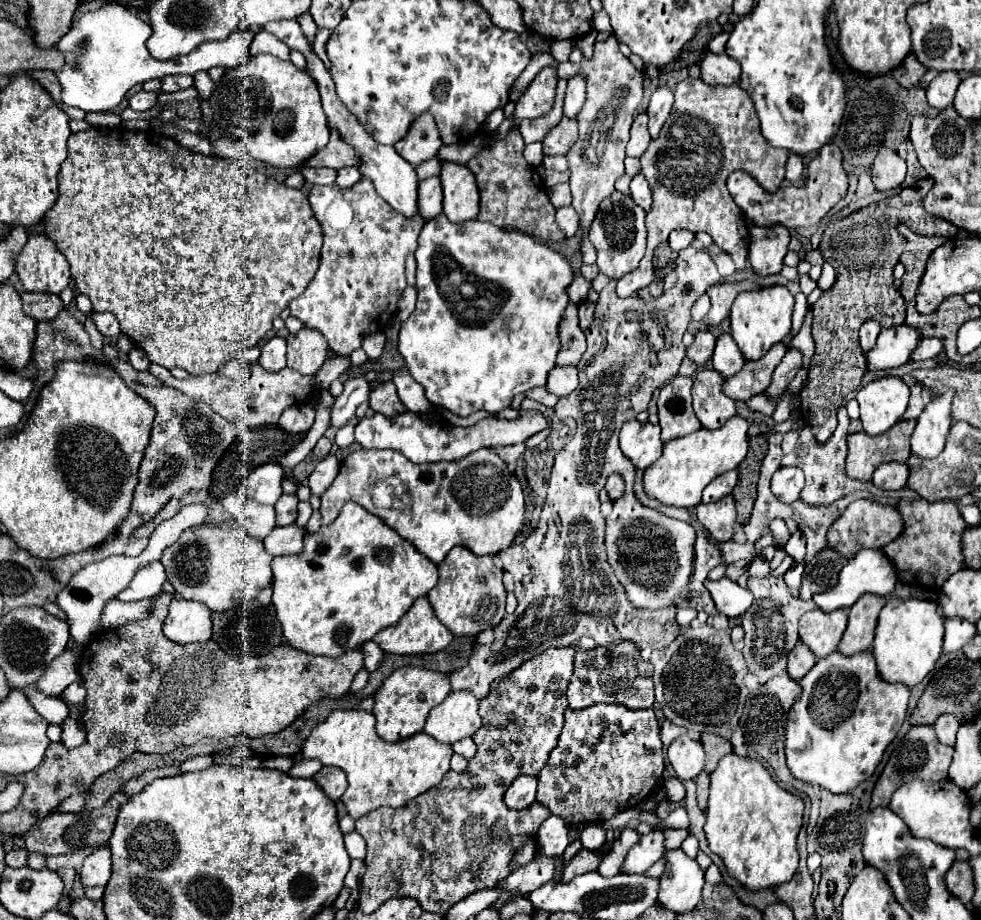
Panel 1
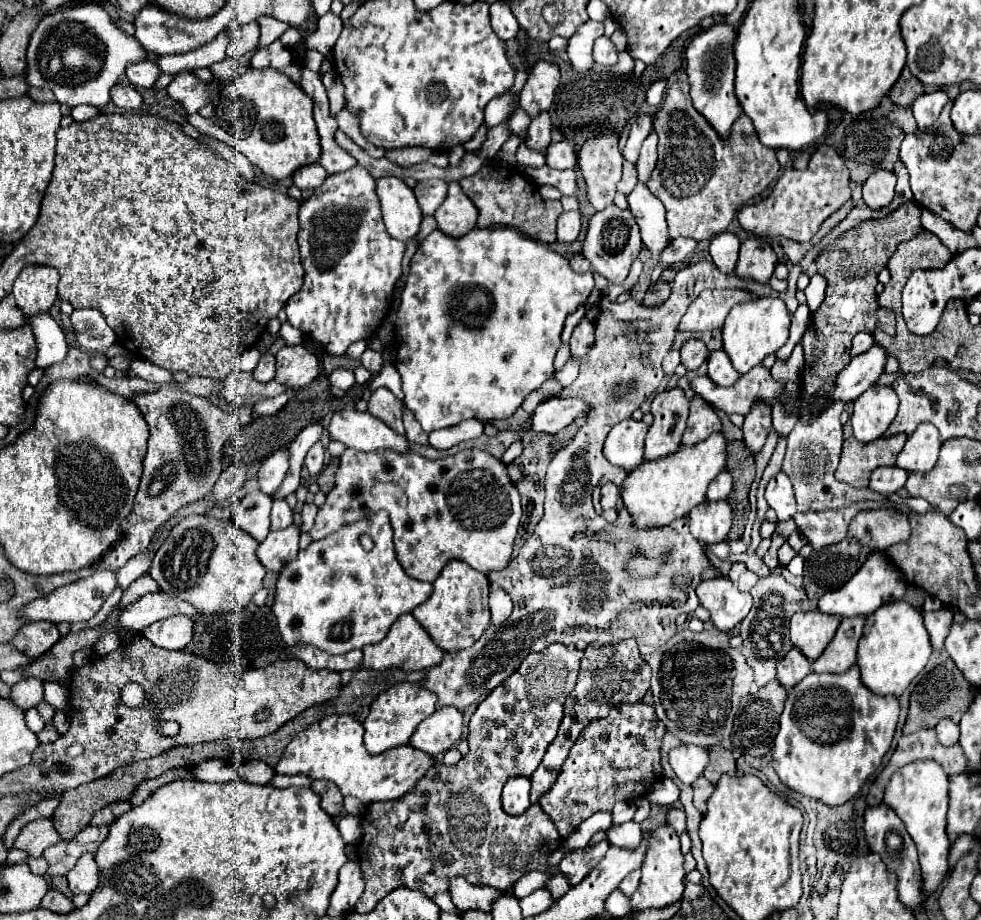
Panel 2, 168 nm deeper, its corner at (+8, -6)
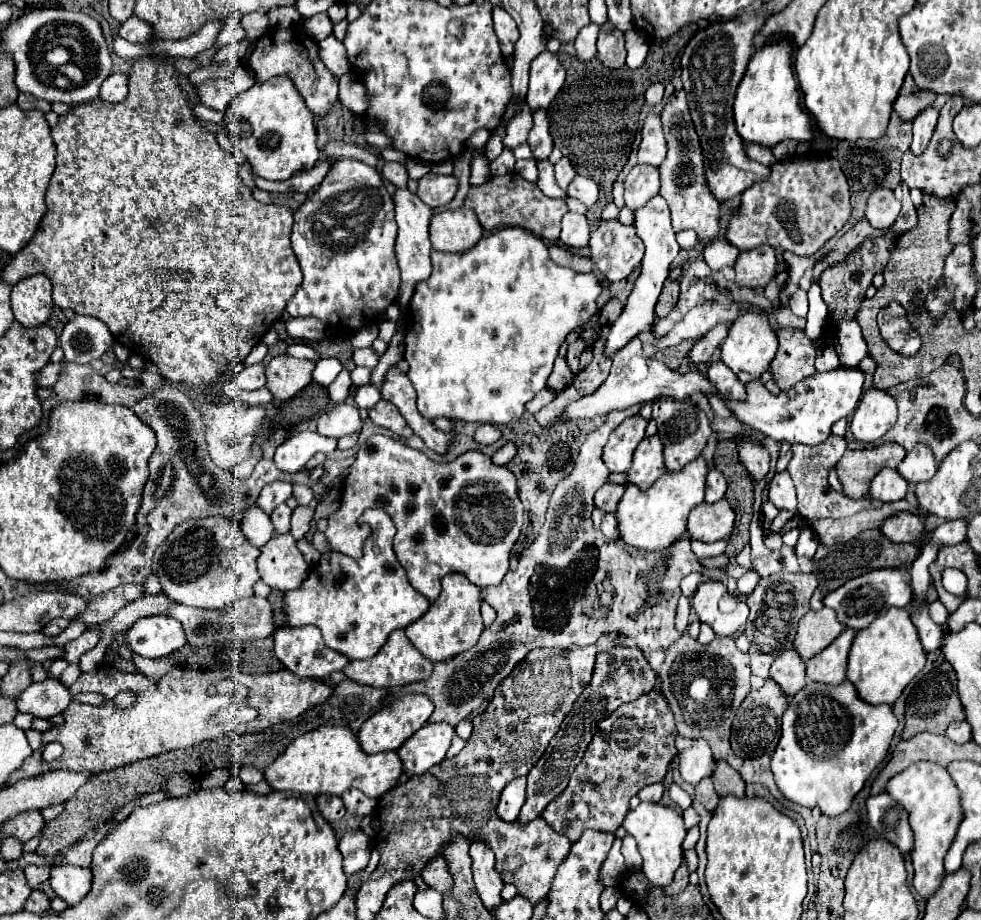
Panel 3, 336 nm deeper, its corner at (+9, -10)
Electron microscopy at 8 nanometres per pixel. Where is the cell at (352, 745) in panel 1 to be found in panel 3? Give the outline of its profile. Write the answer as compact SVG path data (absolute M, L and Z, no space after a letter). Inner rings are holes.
M322 726L298 736L274 762L264 770L264 780L280 792L292 794L334 794L342 796L348 788L358 788L370 798L380 798L392 790L404 774L404 764L396 752L368 756L350 728Z

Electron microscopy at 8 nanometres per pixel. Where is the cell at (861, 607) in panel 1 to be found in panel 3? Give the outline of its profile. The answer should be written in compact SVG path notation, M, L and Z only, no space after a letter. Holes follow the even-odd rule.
M844 630L828 648L824 648L818 656L806 662L806 674L814 682L824 684L842 684L846 680L846 662L850 654L850 646L854 642L856 632Z

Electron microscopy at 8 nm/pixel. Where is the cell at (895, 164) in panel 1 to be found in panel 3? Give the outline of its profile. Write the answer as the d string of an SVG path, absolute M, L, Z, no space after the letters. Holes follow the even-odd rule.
M876 188L866 204L866 218L874 228L890 228L900 212L900 200L890 188Z

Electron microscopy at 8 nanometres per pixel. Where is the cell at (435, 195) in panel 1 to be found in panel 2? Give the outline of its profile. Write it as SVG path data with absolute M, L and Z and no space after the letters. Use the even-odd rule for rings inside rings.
M441 178L417 182L417 186L413 190L415 190L415 198L417 198L423 214L433 214L441 206L441 202L447 198L447 182Z

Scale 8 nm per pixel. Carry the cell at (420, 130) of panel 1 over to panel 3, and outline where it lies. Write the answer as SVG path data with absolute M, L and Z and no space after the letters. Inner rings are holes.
M386 162L382 174L384 174L384 176L386 176L394 186L400 186L400 188L404 188L406 182L408 182L406 166L400 164L400 162Z

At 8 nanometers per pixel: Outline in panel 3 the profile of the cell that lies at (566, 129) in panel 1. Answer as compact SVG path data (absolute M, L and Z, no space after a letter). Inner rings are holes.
M566 156L560 158L560 160L554 164L554 172L556 172L556 182L558 182L558 186L564 188L564 190L566 190L566 186L572 182L572 178L576 176L576 172L574 172L574 168L572 168L572 164L570 164L570 160L568 160Z

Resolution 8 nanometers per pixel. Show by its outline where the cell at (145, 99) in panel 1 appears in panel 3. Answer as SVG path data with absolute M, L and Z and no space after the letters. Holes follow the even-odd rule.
M110 74L100 86L100 100L116 104L124 102L124 96L128 96L128 78L124 74Z

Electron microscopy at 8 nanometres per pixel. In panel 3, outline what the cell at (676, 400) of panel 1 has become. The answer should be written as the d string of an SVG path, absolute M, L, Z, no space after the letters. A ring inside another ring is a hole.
M658 434L642 440L634 452L634 462L628 470L628 482L648 488L666 472L664 466L664 442Z

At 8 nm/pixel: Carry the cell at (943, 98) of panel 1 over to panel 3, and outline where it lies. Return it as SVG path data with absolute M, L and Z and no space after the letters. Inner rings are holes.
M928 108L928 110L922 110L914 120L912 120L912 126L914 126L914 138L912 138L912 152L914 154L920 154L928 140L932 138L932 132L934 132L934 126L936 126L936 120L938 120L938 110L936 108Z

